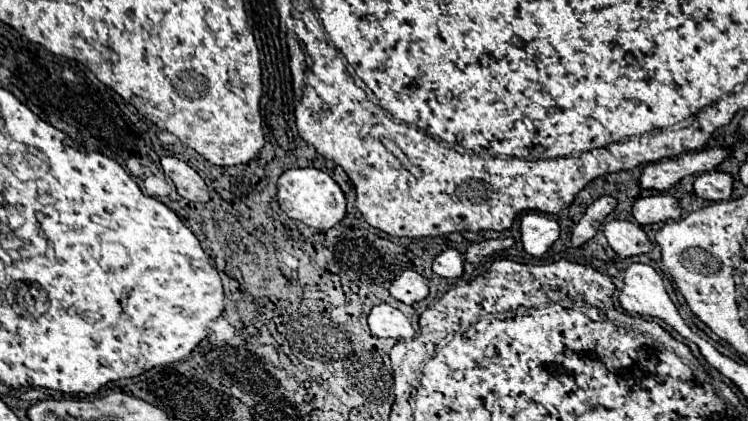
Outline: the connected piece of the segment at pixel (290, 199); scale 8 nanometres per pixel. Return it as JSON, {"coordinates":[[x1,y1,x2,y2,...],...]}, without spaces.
{"coordinates":[[294,168,286,170,278,178,278,202,280,208,294,220,300,220,312,228,334,228,346,216,346,198,342,188,326,172,318,168]]}

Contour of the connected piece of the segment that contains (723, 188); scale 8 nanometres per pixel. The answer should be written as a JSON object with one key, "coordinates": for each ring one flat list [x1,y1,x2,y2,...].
{"coordinates":[[704,172,696,178,694,182,694,192,704,198,704,200,712,200,712,202,720,202,720,200,730,200,732,194,732,176,726,172]]}

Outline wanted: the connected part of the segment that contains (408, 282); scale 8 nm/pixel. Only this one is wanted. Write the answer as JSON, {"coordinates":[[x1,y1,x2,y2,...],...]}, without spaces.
{"coordinates":[[406,270,400,278,392,282,390,294,404,304,420,302,428,296,428,280,416,270]]}

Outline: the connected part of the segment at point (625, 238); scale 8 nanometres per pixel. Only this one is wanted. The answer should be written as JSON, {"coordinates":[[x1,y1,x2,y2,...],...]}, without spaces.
{"coordinates":[[612,220,604,226,604,234,612,250,622,258,646,254,652,250,652,242,638,222]]}

